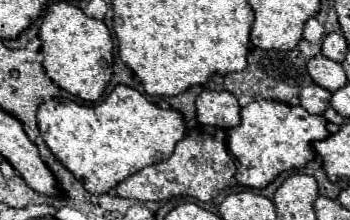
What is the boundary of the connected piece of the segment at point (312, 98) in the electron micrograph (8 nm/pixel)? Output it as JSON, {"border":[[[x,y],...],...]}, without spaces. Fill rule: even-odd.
{"border":[[[310,84],[310,86],[302,88],[302,92],[300,92],[300,106],[304,110],[308,110],[310,114],[324,114],[324,110],[330,104],[330,98],[332,98],[332,94],[326,88],[322,88],[318,84]]]}

